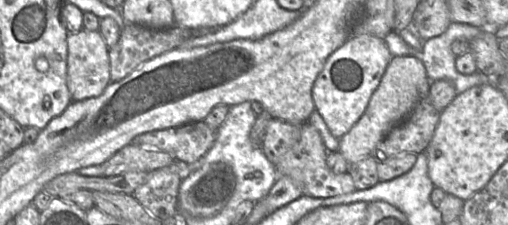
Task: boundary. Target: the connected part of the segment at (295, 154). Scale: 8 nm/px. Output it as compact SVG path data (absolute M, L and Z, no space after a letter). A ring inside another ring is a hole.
M307 121L302 124L297 143L280 158L275 168L279 175L290 177L302 189L303 195L327 198L354 192L355 185L349 173L335 174L328 168L327 152L319 132Z

